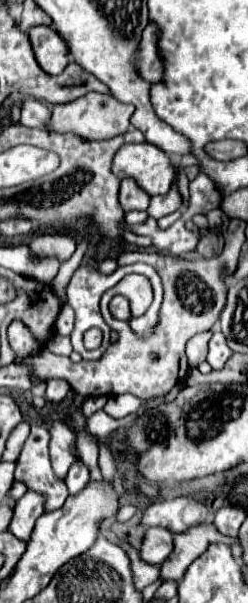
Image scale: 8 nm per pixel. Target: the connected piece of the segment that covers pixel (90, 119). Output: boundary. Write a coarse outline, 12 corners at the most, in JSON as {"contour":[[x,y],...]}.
{"contour":[[87,93],[51,107],[51,133],[111,139],[133,105]]}

